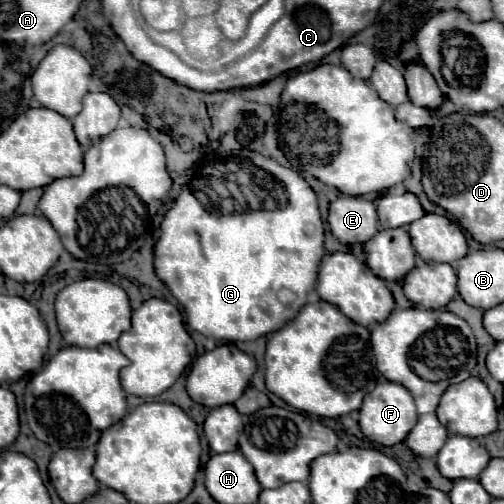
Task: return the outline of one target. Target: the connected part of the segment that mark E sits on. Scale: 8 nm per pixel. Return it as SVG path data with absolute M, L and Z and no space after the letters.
M339 196L329 206L327 218L333 236L341 244L355 244L367 242L377 234L377 214L375 204L361 196Z

